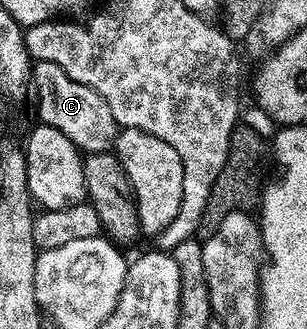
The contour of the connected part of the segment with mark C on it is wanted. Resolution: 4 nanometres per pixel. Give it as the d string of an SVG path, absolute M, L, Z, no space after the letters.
M37 62L35 66L35 98L40 121L51 128L59 128L67 140L75 143L78 150L89 154L103 154L114 149L119 127L107 100L95 96L87 84L79 84L59 68L59 64Z

